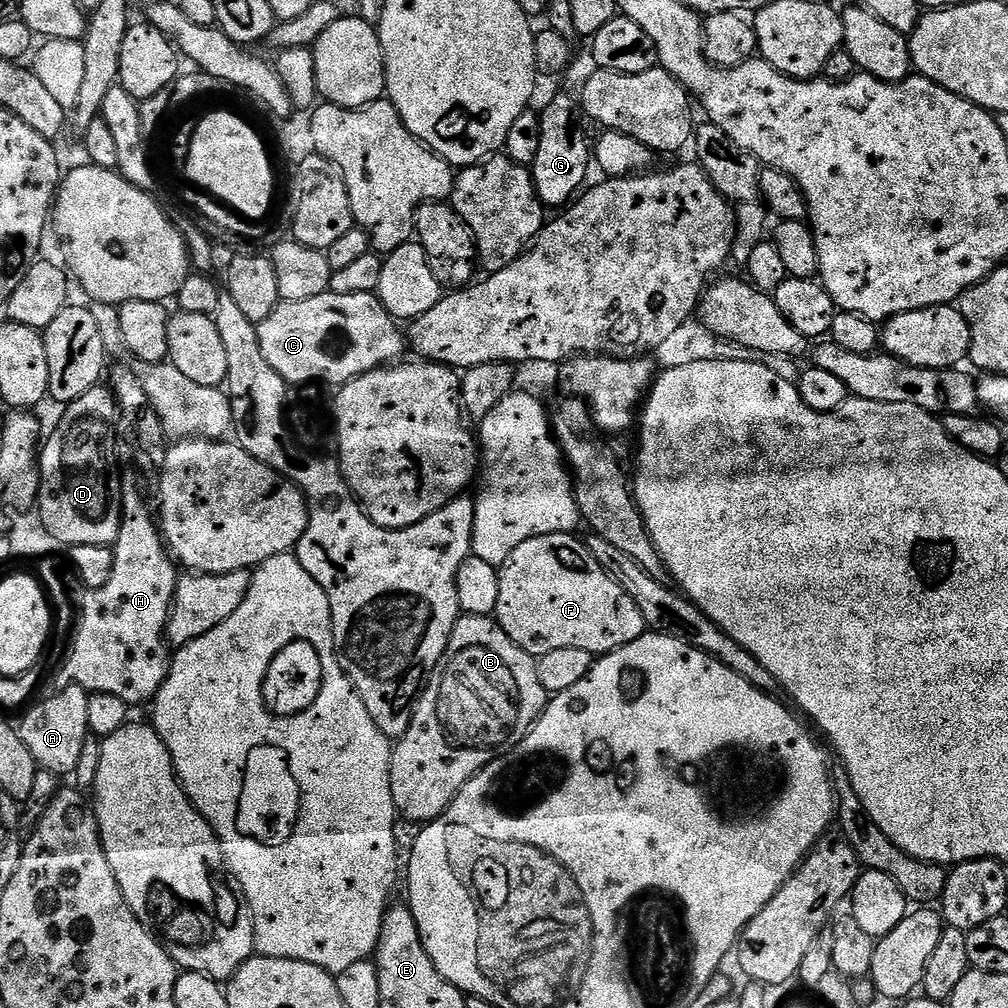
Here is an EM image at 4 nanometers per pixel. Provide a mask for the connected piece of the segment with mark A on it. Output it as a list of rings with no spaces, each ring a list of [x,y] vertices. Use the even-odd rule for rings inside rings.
[[[74,682],[67,686],[69,688],[46,697],[41,704],[33,703],[23,713],[24,721],[18,724],[20,740],[26,742],[26,750],[30,750],[37,765],[57,774],[75,773],[78,757],[82,754],[82,742],[86,742],[90,734],[86,722],[86,702],[89,693],[79,688]]]

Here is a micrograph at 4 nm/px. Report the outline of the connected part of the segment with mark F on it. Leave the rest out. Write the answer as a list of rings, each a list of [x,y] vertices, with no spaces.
[[[559,532],[530,538],[522,542],[522,546],[518,546],[499,569],[498,606],[494,619],[510,639],[533,658],[550,654],[550,650],[567,650],[569,646],[574,646],[574,650],[586,650],[593,658],[599,658],[645,635],[642,610],[634,606],[633,593],[618,586],[618,582],[598,566],[587,543],[578,537],[570,532]]]

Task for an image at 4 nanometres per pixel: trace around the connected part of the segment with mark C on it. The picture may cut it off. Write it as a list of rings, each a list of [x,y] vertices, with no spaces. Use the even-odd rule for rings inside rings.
[[[329,290],[318,298],[306,298],[306,302],[286,300],[277,304],[270,318],[258,326],[258,346],[262,346],[262,358],[266,358],[266,362],[270,362],[270,366],[274,366],[274,370],[289,385],[323,382],[325,385],[343,386],[354,377],[372,372],[375,368],[395,365],[403,357],[400,355],[404,348],[406,352],[406,336],[401,325],[385,310],[379,295],[370,292],[334,294]]]

